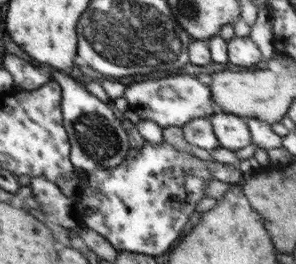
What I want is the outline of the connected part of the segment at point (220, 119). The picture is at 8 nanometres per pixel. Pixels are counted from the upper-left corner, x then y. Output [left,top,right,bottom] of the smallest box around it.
[209,111,252,151]

